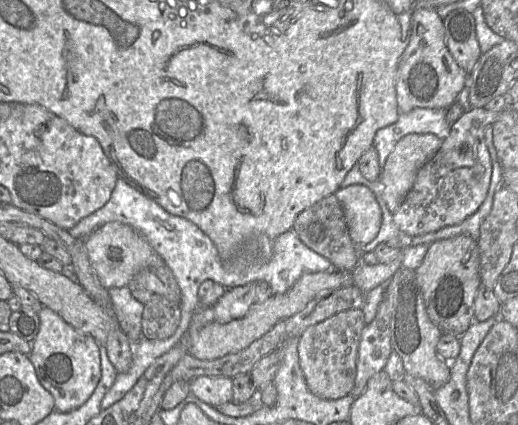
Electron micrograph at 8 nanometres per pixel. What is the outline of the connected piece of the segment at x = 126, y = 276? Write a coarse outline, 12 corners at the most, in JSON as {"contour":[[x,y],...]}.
{"contour":[[118,221],[84,242],[107,289],[128,286],[158,254]]}

